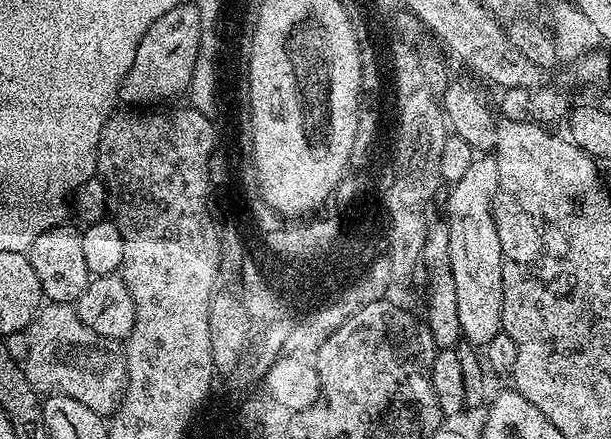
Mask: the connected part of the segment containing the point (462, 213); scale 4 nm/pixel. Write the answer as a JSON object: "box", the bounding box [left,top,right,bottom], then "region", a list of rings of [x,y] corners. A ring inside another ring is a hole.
{"box":[444,160,503,348],"region":[[[496,160],[477,161],[468,168],[461,180],[449,187],[450,195],[444,198],[446,214],[451,218],[450,253],[452,278],[457,279],[457,315],[460,318],[461,337],[472,345],[485,348],[497,334],[503,333],[502,301],[502,253],[500,232],[496,232],[496,220],[490,221],[490,198],[496,200],[496,188],[500,184],[500,172],[496,172]]]}

